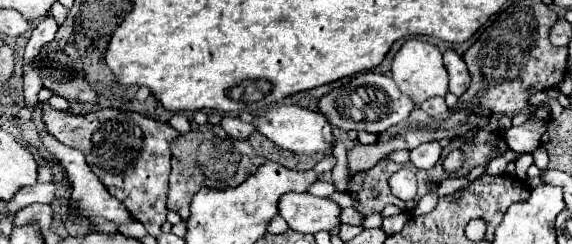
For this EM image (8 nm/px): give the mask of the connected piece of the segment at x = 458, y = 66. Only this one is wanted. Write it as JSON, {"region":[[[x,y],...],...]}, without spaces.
{"region":[[[446,48],[444,66],[446,66],[448,74],[450,74],[450,92],[456,94],[456,96],[462,96],[468,90],[468,78],[470,78],[466,62],[452,48]]]}

